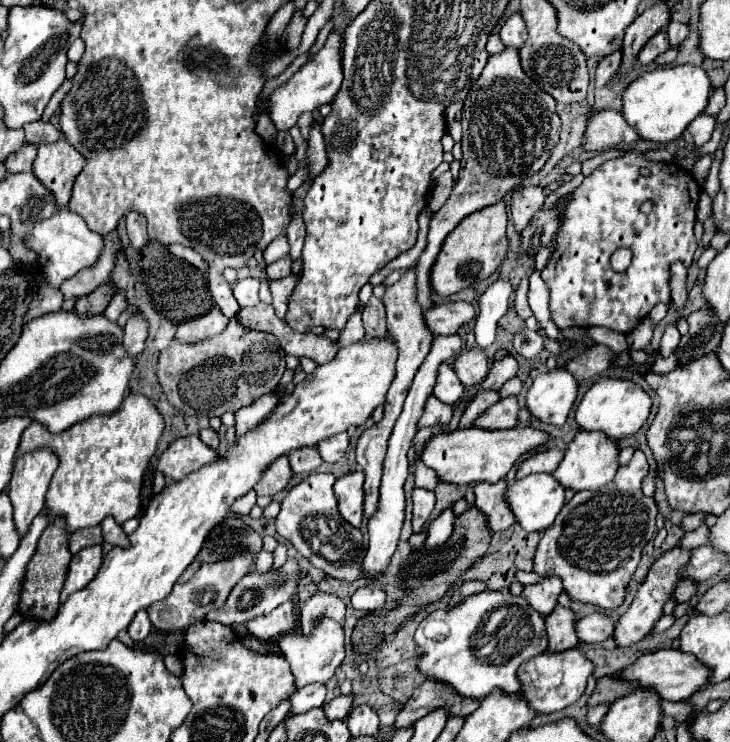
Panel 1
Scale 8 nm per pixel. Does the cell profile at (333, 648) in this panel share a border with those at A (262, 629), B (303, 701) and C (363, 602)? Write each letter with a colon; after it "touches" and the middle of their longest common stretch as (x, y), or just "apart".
A: touches (286, 633)
B: touches (312, 683)
C: apart

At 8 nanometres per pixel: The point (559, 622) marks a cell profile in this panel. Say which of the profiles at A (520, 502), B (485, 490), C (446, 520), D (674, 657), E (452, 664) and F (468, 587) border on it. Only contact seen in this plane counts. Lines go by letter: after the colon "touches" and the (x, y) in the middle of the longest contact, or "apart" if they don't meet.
A: apart
B: apart
C: apart
D: apart
E: touches (545, 633)
F: apart

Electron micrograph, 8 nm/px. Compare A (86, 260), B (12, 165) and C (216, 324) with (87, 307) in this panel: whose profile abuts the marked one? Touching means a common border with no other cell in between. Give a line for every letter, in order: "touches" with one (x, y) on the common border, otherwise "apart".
A: apart
B: apart
C: apart

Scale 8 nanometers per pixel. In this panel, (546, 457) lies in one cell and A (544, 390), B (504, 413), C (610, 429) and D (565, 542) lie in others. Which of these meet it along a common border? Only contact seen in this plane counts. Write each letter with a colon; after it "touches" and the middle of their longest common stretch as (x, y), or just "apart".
A: apart
B: apart
C: apart
D: apart

